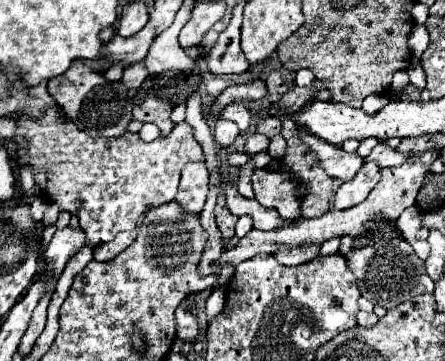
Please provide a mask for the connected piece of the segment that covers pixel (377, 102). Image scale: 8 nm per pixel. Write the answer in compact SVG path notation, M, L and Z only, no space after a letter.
M371 94L363 100L363 110L367 110L367 114L375 114L377 110L381 110L383 106L389 104L389 96L387 94Z

